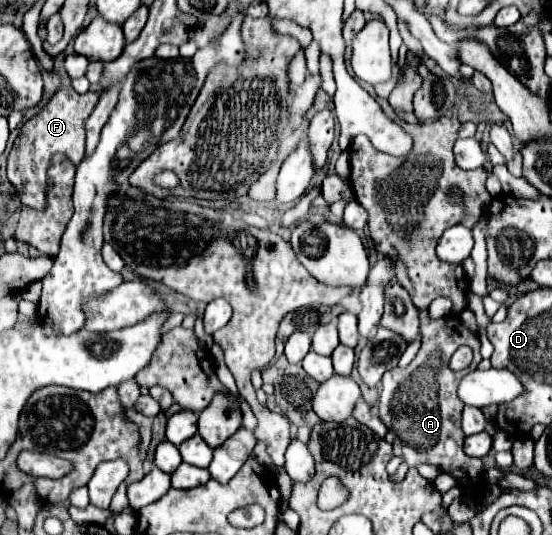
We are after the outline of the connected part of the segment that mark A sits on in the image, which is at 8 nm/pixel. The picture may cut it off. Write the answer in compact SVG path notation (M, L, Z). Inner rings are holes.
M420 311L422 325L422 347L418 355L412 359L408 367L394 367L382 377L382 393L378 399L378 415L384 425L400 439L402 457L408 467L418 467L422 463L430 463L438 467L442 473L448 473L456 479L460 489L482 489L488 485L484 479L482 459L468 457L462 449L464 431L460 429L460 413L464 403L458 399L456 389L466 371L450 371L448 361L452 353L460 345L468 345L474 351L474 361L470 369L480 363L480 339L476 333L464 327L458 317L442 317L438 321L430 321L426 311Z

